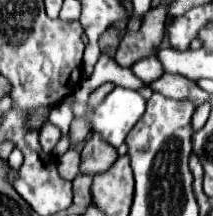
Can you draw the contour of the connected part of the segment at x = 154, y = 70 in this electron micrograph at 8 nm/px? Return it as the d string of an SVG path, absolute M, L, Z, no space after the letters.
M153 56L145 58L145 60L139 60L137 64L133 64L131 70L137 74L138 77L151 77L151 79L158 79L163 76L163 68L161 68L161 62Z

